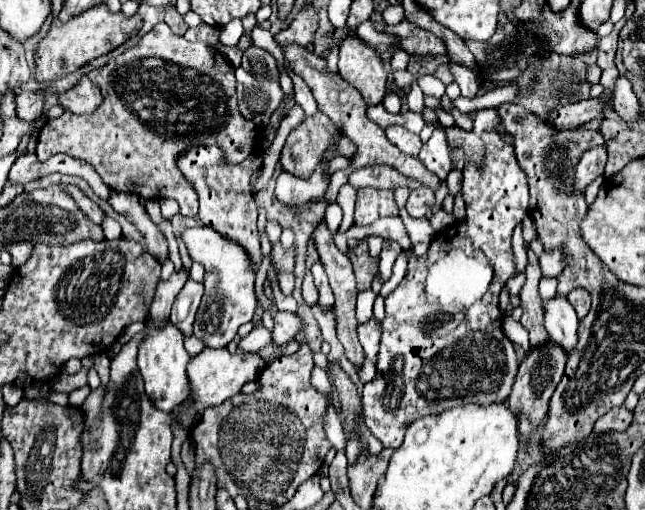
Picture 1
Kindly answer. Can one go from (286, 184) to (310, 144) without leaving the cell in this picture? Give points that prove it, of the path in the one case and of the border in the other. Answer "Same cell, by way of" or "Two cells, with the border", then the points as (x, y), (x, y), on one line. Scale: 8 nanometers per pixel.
Two cells, with the border (284, 171), (297, 176), (297, 178), (307, 179), (311, 177), (313, 170), (320, 163), (324, 162)

